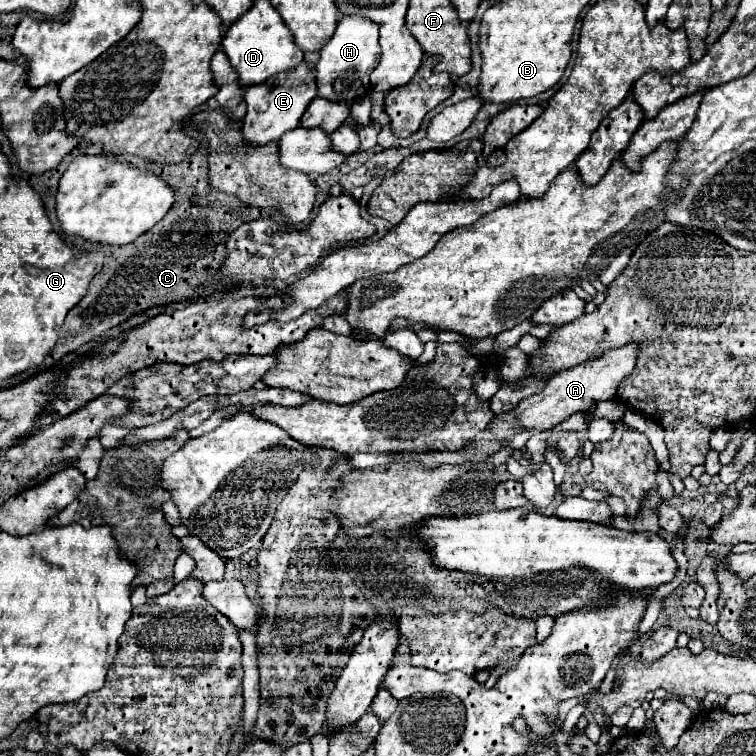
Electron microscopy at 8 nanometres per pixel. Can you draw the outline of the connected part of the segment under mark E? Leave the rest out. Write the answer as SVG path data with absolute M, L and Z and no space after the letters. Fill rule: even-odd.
M304 62L288 74L276 74L276 78L268 78L268 82L262 82L260 86L248 86L244 94L246 116L240 128L242 140L252 146L264 146L266 142L280 140L282 134L300 126L300 118L312 98L316 98L316 78Z

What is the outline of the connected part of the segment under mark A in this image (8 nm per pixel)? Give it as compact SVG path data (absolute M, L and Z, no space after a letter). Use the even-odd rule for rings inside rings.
M630 342L628 346L616 348L616 350L608 350L608 354L602 354L598 358L592 358L588 362L582 362L578 366L572 366L564 372L558 372L550 378L550 382L546 384L546 388L538 394L532 394L528 398L524 398L514 410L498 414L490 426L484 430L484 434L476 436L468 446L464 446L458 452L440 452L434 456L424 456L420 460L422 466L440 466L440 464L462 464L466 460L470 462L480 462L486 460L490 454L494 454L496 450L500 450L502 446L510 446L514 450L522 450L524 444L528 442L528 438L534 434L534 430L548 430L556 424L560 424L562 420L566 420L568 416L572 416L574 412L588 412L590 406L594 402L600 400L614 400L616 396L616 388L618 384L632 374L634 366L636 366L636 356L640 352L640 344L638 342Z

